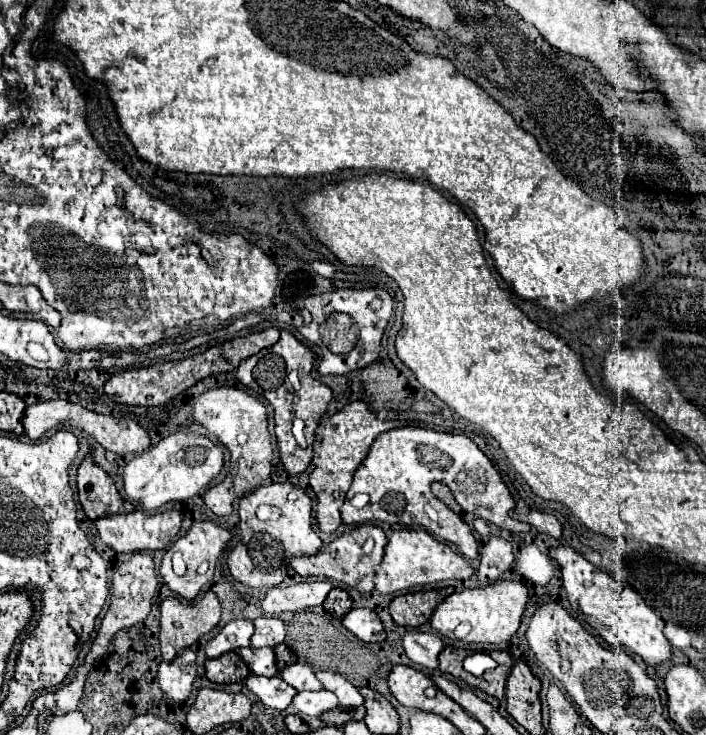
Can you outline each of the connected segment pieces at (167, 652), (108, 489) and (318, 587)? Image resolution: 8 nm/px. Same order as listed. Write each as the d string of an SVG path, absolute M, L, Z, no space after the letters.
M206 591L200 599L192 603L182 603L178 599L164 599L160 603L160 649L162 659L170 663L180 647L190 647L196 643L204 633L208 633L220 621L220 601L212 591Z
M92 451L86 453L84 461L78 465L76 485L82 509L90 519L134 511L134 505L120 497L110 475L96 465Z
M306 581L290 587L272 587L262 601L262 609L270 615L278 615L282 611L302 611L322 605L330 589L330 581Z

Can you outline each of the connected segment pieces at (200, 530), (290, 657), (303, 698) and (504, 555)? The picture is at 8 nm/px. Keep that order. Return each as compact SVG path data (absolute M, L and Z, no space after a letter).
M194 521L192 527L188 529L188 533L184 537L180 537L178 541L174 541L170 545L170 549L166 551L164 559L162 559L160 575L162 575L164 583L172 591L182 595L184 599L192 601L198 595L198 591L212 579L218 555L222 553L222 549L226 547L228 541L230 541L230 533L222 527L218 527L216 523L212 523L212 521Z
M286 645L274 647L274 653L276 653L276 667L278 667L278 671L282 671L284 667L288 667L288 665L292 665L296 661L294 653Z
M320 689L320 691L300 691L292 705L296 707L298 713L304 713L304 715L310 715L310 717L318 717L320 713L324 711L330 711L334 707L338 707L338 699L326 691L326 689Z
M492 535L488 543L482 547L480 553L480 567L476 571L482 585L490 585L496 581L498 569L510 569L512 567L512 547L506 539Z

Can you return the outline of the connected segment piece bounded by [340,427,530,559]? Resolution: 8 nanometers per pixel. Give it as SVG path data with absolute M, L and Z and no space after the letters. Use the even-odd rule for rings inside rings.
M396 427L380 433L374 439L366 459L360 463L354 475L352 487L340 509L342 521L346 525L356 525L364 521L386 521L408 527L422 525L428 527L434 535L440 535L445 542L456 545L466 559L476 559L478 539L474 537L472 529L464 519L460 519L448 505L432 495L430 485L434 481L444 481L464 511L474 513L484 521L512 533L530 531L528 523L510 519L508 511L514 507L514 499L508 487L502 483L498 471L492 467L490 459L476 447L472 439L424 427ZM356 493L366 493L370 497L366 507L358 509L350 505L350 499ZM430 511L434 511L436 515L432 515Z

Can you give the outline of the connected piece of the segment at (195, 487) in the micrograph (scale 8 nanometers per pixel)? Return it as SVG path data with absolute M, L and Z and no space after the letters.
M172 433L126 465L122 477L126 495L146 511L156 511L170 501L190 499L222 471L222 457L222 449L202 435Z

